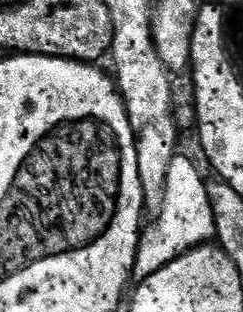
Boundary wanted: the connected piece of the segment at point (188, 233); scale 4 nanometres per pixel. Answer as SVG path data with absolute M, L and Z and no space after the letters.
M178 156L170 164L170 176L166 176L166 192L162 200L162 212L151 219L152 226L145 225L140 236L138 266L145 275L166 268L186 252L211 243L216 238L216 221L210 208L208 182L200 170L184 156Z

